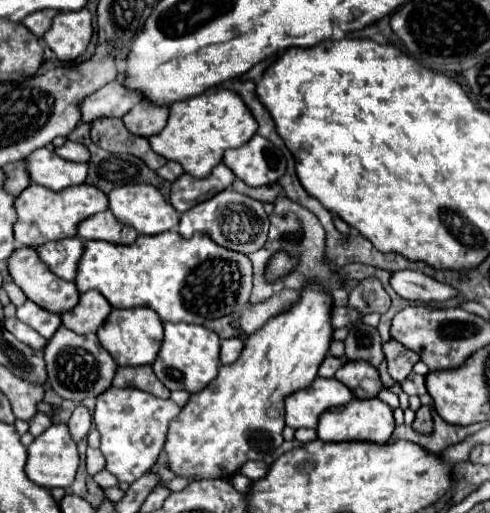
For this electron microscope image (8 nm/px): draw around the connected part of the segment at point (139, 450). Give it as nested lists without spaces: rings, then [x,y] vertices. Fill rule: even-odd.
[[[109,387],[97,397],[93,411],[95,429],[101,433],[101,453],[107,459],[107,471],[119,481],[133,483],[147,473],[163,453],[169,421],[181,411],[171,399],[159,399],[137,387]]]

